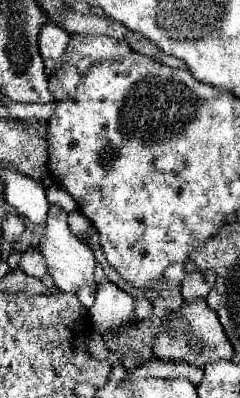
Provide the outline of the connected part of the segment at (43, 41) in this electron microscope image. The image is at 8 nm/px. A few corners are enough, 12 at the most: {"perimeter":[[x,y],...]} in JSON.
{"perimeter":[[59,25],[41,27],[39,53],[47,77],[63,57],[69,33]]}

